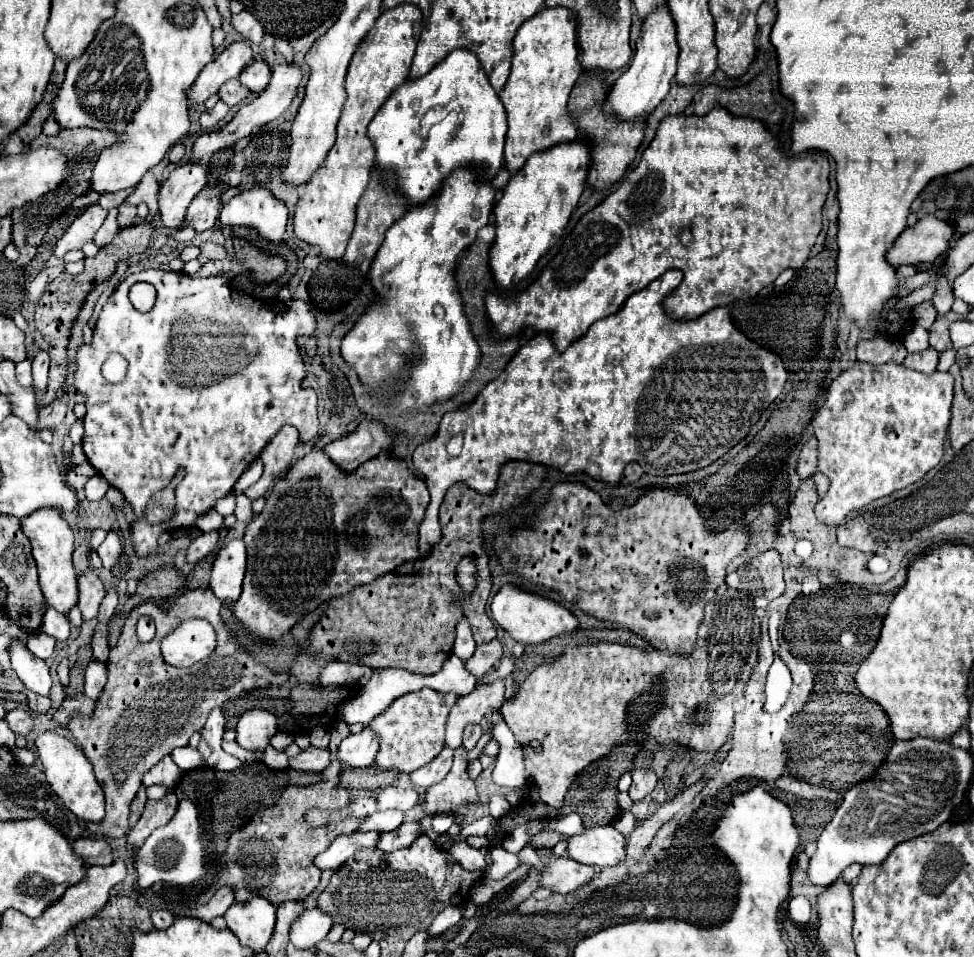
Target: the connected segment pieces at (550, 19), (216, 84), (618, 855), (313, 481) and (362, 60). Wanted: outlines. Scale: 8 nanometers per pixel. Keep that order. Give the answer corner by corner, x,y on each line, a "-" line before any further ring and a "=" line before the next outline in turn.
556,7
556,9
542,9
534,15
534,19
528,19
524,25
520,25
516,37
514,37
514,53
512,53
512,67
510,77
504,85
504,91
500,93
502,105
508,115
508,133
506,133
506,149
504,149
504,167
512,175
528,161
532,153
548,151
560,143
572,143
576,135
576,125
572,119
568,119
568,97
572,93
572,87
576,79
582,73
582,67
578,63
578,47
576,47
576,15
570,9
=
234,41
224,47
208,67
204,67
188,91
190,105
202,105
210,95
218,93
220,85
232,77
238,77
240,71
252,63
254,51
246,41
=
584,825
584,831
568,837
566,855
594,867
618,865
626,851
626,839
612,825
=
384,449
380,455
376,455
374,459
366,461
364,465
360,465
356,471
346,473
342,469
338,469
322,451
312,451
306,457
302,457
300,461
296,461
292,465
292,469
286,473
286,477
278,479
276,485
272,487
270,495
266,497
266,507
260,515
256,515
248,527
246,527
246,535
244,535
244,543
246,543
246,555
248,555
248,567
246,567
246,577
244,577
244,585
242,585
242,595
240,599
232,605
232,613
236,617
236,621
244,627
244,631
250,635
250,639
256,641
270,641
276,643
280,641
286,633
290,633
290,629
310,611
314,611
316,607
320,607
322,603
326,603
332,597
340,597
352,589
356,589
356,585
364,585
370,583
386,573
390,573
392,569
396,569
398,565
406,563
406,561
414,561
418,557
418,525
424,517
426,505
430,501
428,489
424,479
416,477
404,459
398,459
394,449
=
398,5
396,9
388,9
376,19
368,39
360,43
350,61
346,75
348,99
338,121
336,143
328,151
312,181
306,183
304,195
296,203
294,211
294,235
312,247
318,247
320,255
326,259
340,259
346,251
350,233
354,229
356,205
370,181
370,171
374,165
374,147
366,137
366,127
394,93
394,89
406,81
420,31
422,13
416,11
416,7

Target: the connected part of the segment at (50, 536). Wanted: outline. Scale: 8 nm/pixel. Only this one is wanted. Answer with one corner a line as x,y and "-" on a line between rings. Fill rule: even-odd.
54,507
38,509
32,515
20,519
20,527
24,535
28,537
32,545
32,555
38,565
40,575
40,589
44,593
44,599
50,607
54,607
60,613
68,613
72,605
78,601
78,587
76,587
76,575
72,569
72,553
74,553
74,533
62,513

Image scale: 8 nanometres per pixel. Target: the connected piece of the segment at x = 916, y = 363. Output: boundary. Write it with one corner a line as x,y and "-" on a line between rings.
928,347
928,349
924,349
924,351
910,353
910,355
904,359
902,365
908,367
908,369
916,369
916,371
920,371
920,373
930,375
930,373
936,371
936,365
938,365
938,353
936,353
934,347

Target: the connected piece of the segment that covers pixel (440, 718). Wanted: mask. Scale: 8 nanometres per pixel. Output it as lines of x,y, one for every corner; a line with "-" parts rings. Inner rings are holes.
426,687
394,699
388,705
388,711
384,711
384,715
376,715
376,719
372,719
368,725
378,733
380,739
380,751
374,765
384,771
394,769
398,773
412,773
424,763
430,763
444,749
444,723
456,699
458,697
454,693
442,695

